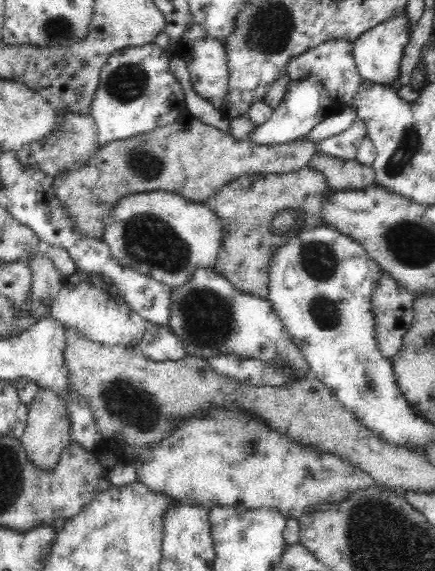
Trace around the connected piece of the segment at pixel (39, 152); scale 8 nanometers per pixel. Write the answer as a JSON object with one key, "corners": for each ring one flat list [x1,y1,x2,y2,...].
{"corners":[[63,112,59,126,40,142,32,142,16,152,17,159,27,169,40,169,45,175,54,178,64,173,73,165,84,163,90,154,98,147,97,125,91,114,76,114,76,112]]}

